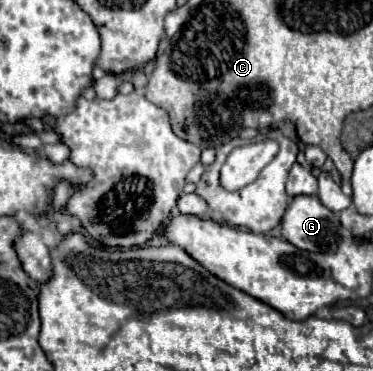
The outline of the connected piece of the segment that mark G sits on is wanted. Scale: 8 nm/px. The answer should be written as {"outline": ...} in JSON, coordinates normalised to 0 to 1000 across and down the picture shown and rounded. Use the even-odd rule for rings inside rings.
{"outline":[[[794,528],[756,588],[756,642],[826,679],[895,679],[912,652],[912,615],[906,577],[879,566],[847,528]]]}

